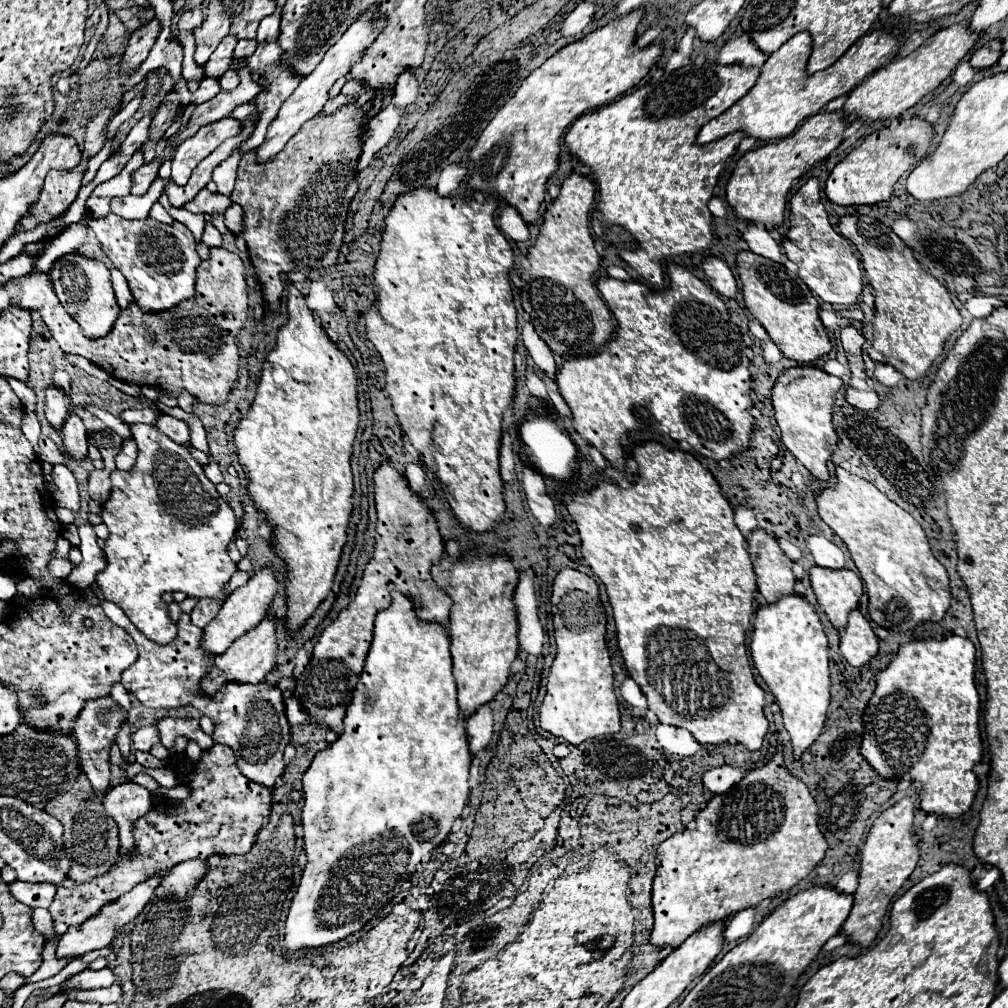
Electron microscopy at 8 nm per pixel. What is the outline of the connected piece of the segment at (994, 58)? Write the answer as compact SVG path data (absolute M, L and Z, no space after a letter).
M992 40L992 42L986 42L982 48L978 48L972 54L970 64L972 64L972 68L978 68L978 70L990 68L998 62L1000 54L1002 54L1002 40Z

